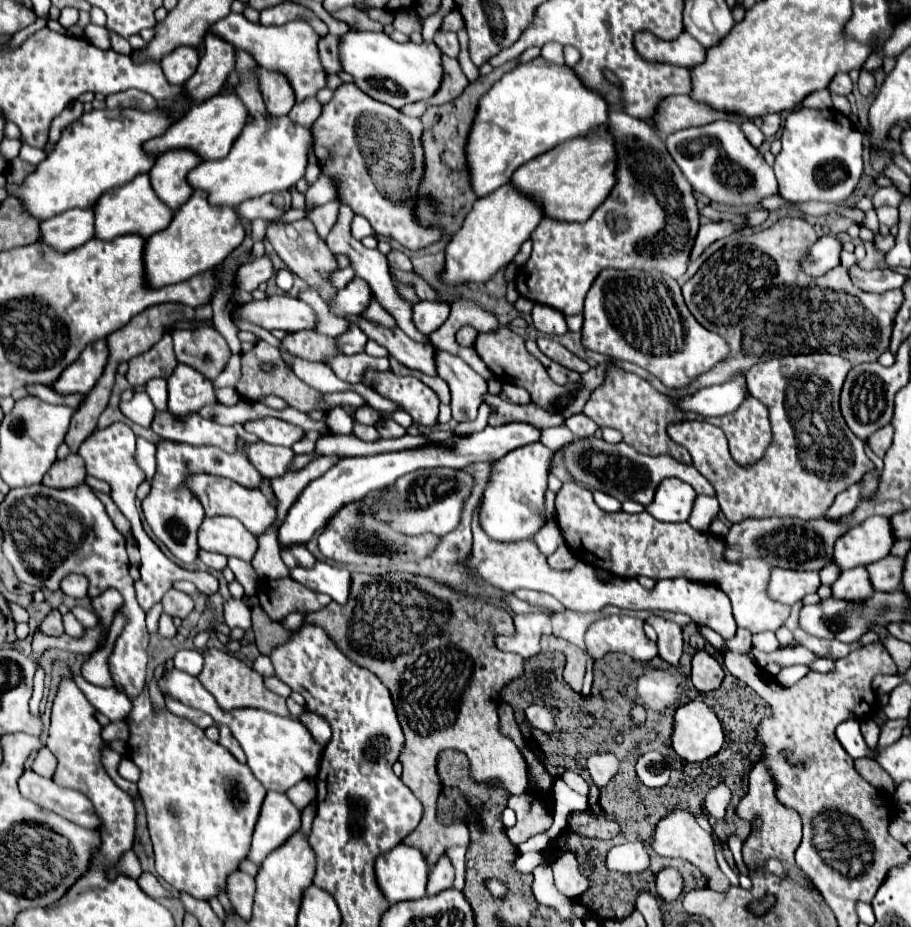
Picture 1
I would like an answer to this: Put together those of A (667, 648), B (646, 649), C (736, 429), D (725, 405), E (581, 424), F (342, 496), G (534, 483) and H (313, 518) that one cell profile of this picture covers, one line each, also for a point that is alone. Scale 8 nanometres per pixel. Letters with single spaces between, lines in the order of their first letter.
A
B
C
D
E
F H
G

